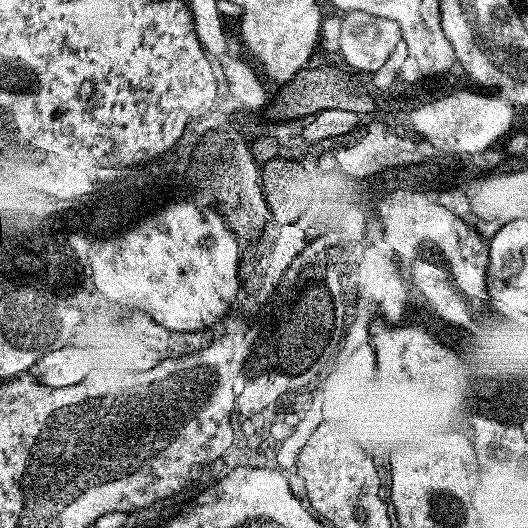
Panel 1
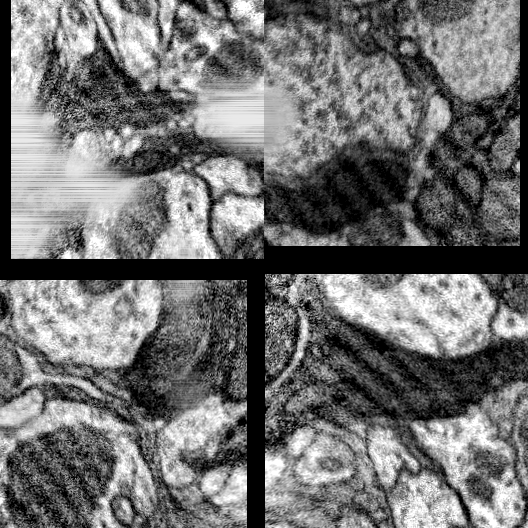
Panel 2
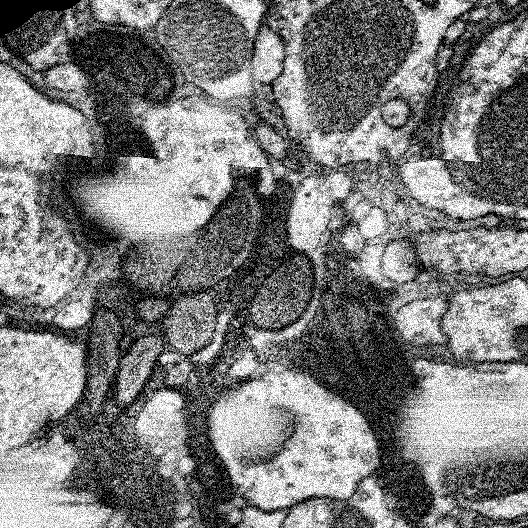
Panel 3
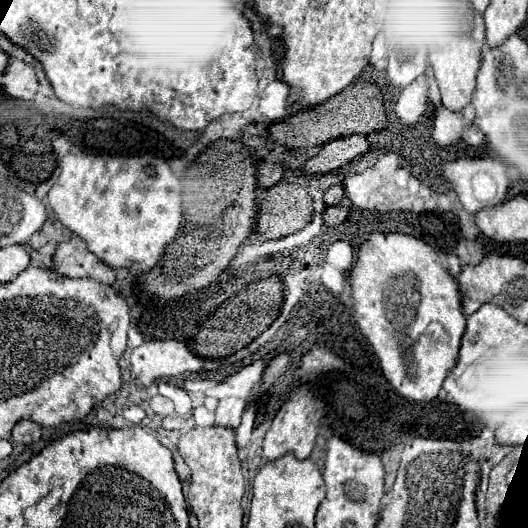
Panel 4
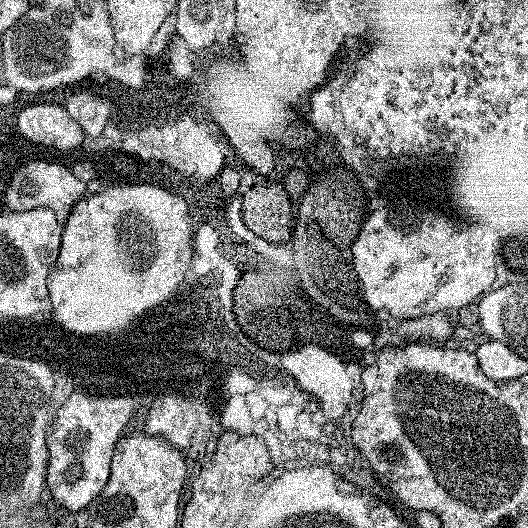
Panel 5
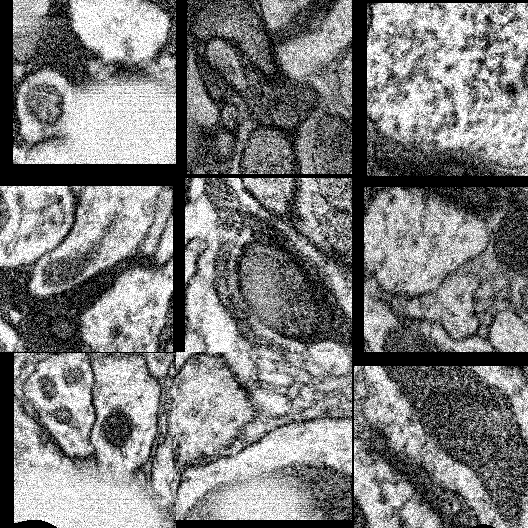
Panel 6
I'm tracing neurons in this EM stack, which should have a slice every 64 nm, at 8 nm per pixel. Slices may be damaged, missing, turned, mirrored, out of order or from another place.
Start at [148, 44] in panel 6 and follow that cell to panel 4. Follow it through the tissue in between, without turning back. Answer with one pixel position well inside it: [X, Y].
[473, 183]

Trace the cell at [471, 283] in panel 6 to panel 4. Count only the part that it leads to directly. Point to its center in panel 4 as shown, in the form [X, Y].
[72, 258]

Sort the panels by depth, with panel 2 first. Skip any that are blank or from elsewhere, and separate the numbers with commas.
2, 3, 5, 4, 1, 6

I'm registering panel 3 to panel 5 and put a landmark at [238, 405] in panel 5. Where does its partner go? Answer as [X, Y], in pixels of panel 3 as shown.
[378, 272]

